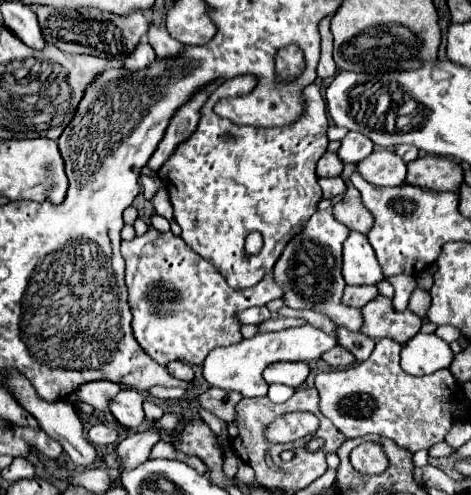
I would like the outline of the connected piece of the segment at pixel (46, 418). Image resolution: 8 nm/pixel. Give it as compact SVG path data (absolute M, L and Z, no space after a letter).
M9 372L5 378L7 378L9 388L15 392L19 404L21 404L31 416L37 418L37 422L41 424L41 428L43 428L53 440L57 440L57 442L63 446L63 450L69 454L69 458L73 460L73 464L77 464L77 466L91 466L93 460L95 460L95 456L97 456L97 452L95 452L95 448L85 440L83 432L79 432L79 424L81 424L79 414L77 414L79 410L77 410L71 402L65 402L65 400L59 400L59 402L55 402L55 404L41 400L41 398L35 394L33 386L31 386L23 376L19 376L17 372Z

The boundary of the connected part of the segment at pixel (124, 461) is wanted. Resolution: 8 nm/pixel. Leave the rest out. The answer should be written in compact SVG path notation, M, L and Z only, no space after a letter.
M153 428L133 432L125 440L121 440L115 448L121 472L137 468L139 464L143 464L149 458L149 450L153 448L155 442L159 442L159 432Z

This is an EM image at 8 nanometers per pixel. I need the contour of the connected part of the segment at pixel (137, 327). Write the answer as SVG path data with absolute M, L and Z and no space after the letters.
M151 228L131 242L121 242L121 254L127 262L125 284L129 288L133 336L139 346L163 366L171 360L201 366L213 348L243 340L241 322L237 318L239 312L283 298L283 288L275 284L273 272L253 288L235 290L227 286L215 266L193 252L185 240L173 232L161 234Z

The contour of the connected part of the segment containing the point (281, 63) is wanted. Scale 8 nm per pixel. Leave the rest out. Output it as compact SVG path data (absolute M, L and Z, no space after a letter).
M283 48L275 57L275 69L279 72L279 78L294 80L299 76L303 68L303 54L297 48Z

